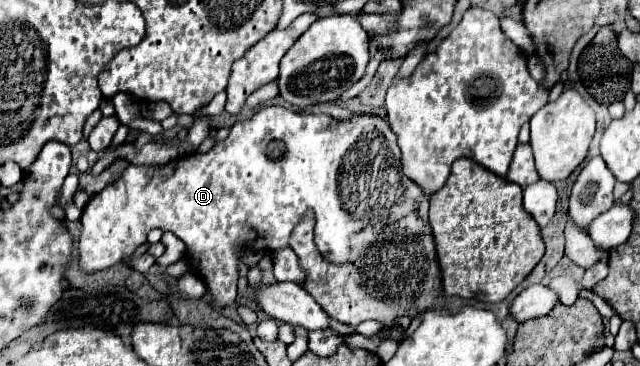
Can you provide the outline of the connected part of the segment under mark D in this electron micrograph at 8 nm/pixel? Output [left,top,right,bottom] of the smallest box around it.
[79,106,423,306]

